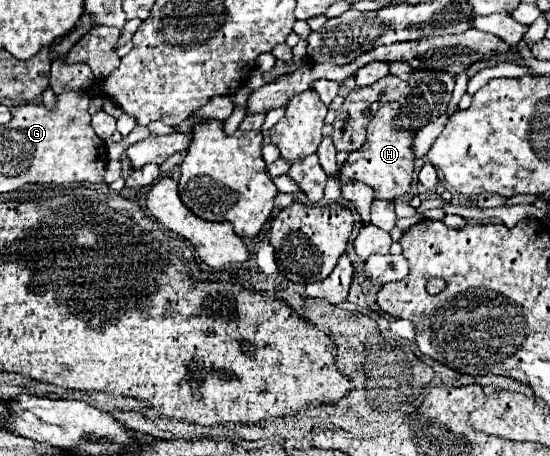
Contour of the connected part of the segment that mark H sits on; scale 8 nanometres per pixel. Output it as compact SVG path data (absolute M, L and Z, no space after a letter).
M384 103L378 113L368 123L368 139L362 145L360 151L354 151L348 155L346 163L340 167L340 179L344 181L362 181L370 185L376 191L376 199L394 201L396 197L402 197L410 189L412 173L414 173L414 151L412 141L416 133L412 129L396 129L396 117L400 115L400 105L396 103Z

